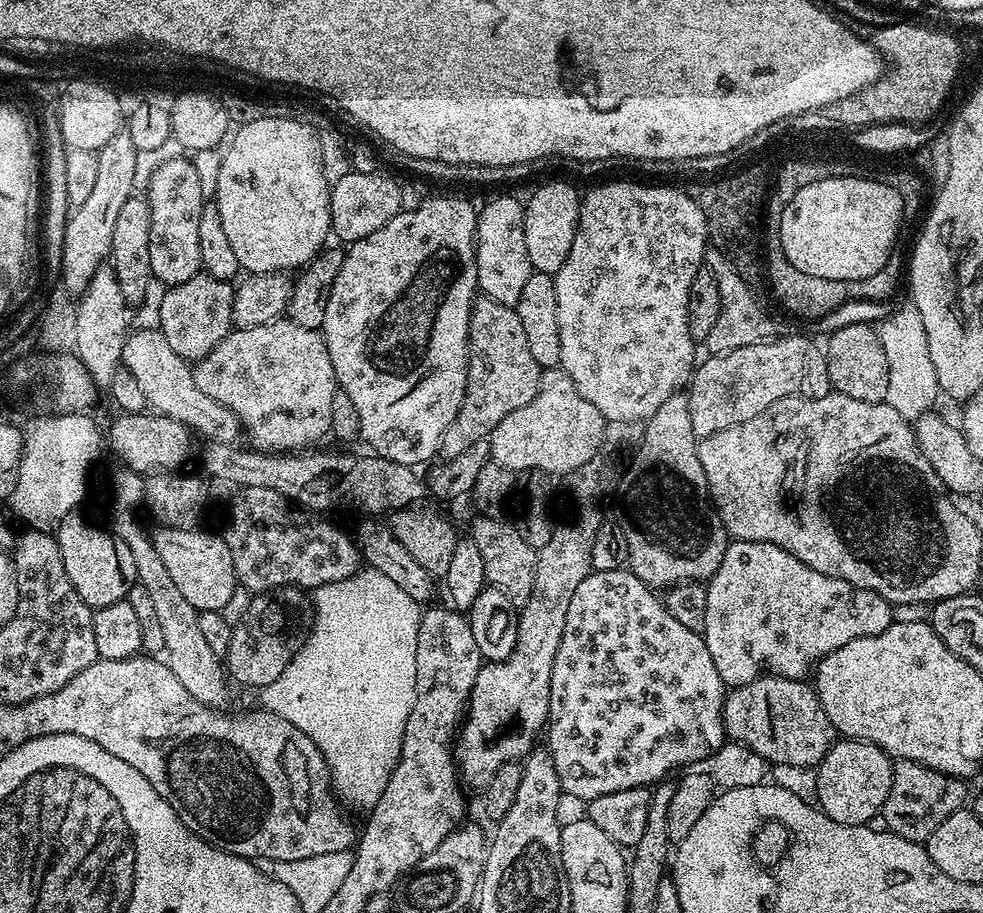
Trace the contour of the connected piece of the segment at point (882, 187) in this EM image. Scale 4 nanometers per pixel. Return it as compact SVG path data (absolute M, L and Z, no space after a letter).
M849 174L822 178L802 186L782 210L779 251L802 274L835 280L870 278L894 255L892 247L904 219L902 198L888 184Z

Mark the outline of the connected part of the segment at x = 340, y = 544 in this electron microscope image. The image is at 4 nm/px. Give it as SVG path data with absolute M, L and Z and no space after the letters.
M266 486L240 488L237 493L222 535L226 546L230 546L230 558L234 558L241 589L249 588L255 594L268 594L285 586L315 590L323 584L342 582L361 571L357 541L328 518L301 510L282 494L266 490Z

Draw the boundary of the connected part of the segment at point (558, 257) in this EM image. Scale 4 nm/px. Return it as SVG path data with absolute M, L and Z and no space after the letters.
M552 180L544 184L524 204L524 225L526 226L526 254L533 269L538 272L556 273L566 262L570 246L574 246L574 234L580 221L582 196L572 184L564 180Z

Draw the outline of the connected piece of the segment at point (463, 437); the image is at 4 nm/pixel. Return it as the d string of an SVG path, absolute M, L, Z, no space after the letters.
M481 295L472 310L472 331L468 338L468 381L466 394L454 422L442 434L442 442L438 453L440 460L458 458L458 454L466 454L477 447L476 444L485 439L518 406L526 406L540 392L541 368L534 362L534 354L530 354L530 346L526 346L526 333L522 330L522 322L518 322L515 307L494 302L489 296Z

